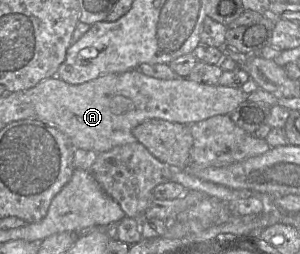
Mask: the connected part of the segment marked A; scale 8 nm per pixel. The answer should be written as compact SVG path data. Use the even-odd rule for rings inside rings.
M138 69L105 74L79 85L68 84L55 75L42 80L34 87L23 91L23 93L25 101L33 105L37 119L64 133L75 149L90 150L98 154L121 145L136 142L133 129L147 120L162 119L191 126L213 116L230 115L246 100L246 93L241 88L222 86L220 84L207 85L182 77L162 80L146 76Z

